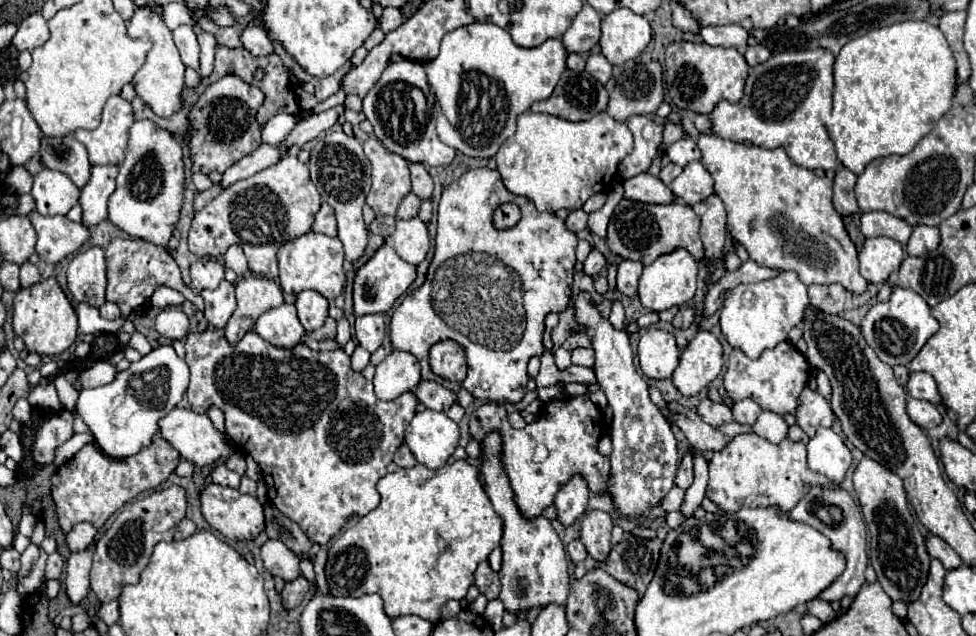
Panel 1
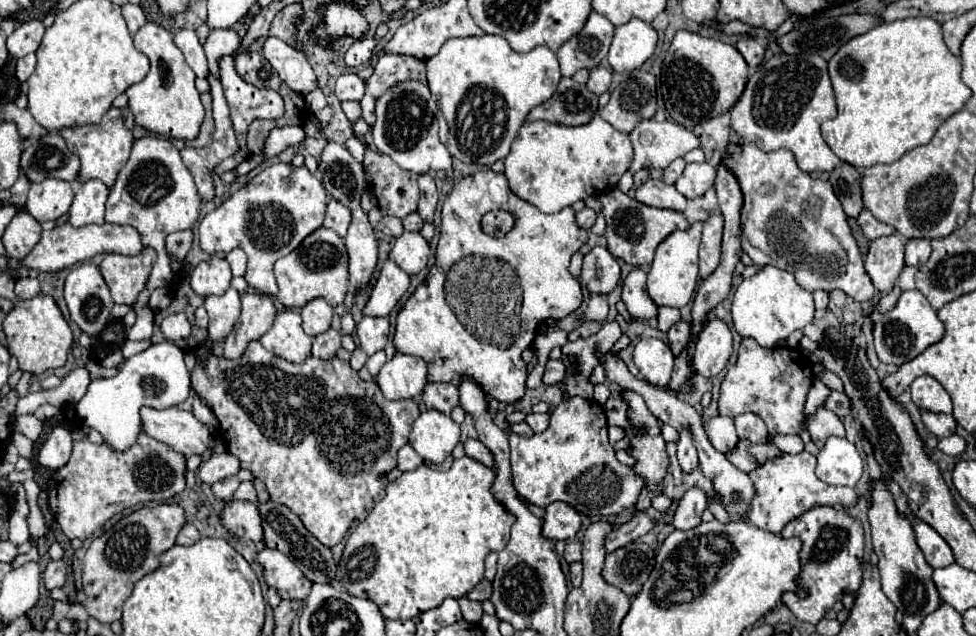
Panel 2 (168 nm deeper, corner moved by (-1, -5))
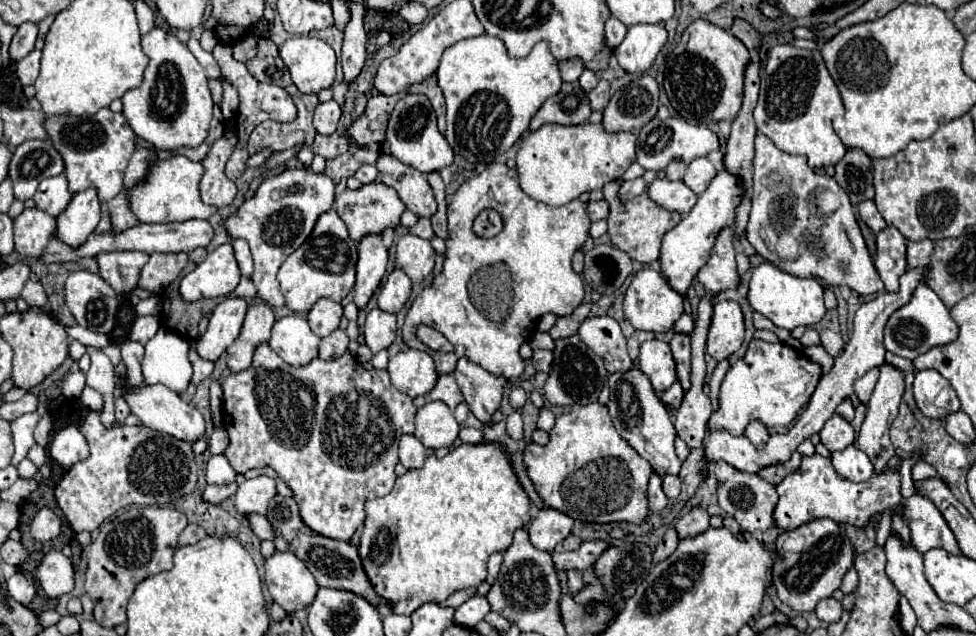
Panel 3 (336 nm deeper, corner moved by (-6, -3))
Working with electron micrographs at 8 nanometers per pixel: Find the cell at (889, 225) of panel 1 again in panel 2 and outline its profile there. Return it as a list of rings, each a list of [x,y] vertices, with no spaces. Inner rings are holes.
[[[867,209],[861,211],[861,215],[857,217],[857,223],[859,223],[859,227],[863,229],[865,237],[871,239],[871,241],[877,239],[877,237],[883,237],[883,235],[893,235],[893,233],[895,233],[895,229],[893,229],[891,225],[885,225],[885,223],[877,221]]]

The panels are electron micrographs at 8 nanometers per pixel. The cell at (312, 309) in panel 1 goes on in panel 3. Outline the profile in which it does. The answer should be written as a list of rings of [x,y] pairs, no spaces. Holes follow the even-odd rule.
[[[320,299],[310,311],[308,311],[308,323],[310,329],[318,335],[330,335],[332,331],[338,329],[342,317],[342,305],[332,301],[332,299]]]

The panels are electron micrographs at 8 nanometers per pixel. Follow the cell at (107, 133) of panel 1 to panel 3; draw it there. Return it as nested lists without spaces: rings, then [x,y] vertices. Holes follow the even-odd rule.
[[[100,109],[94,115],[70,117],[70,115],[54,115],[46,117],[46,131],[50,141],[64,157],[64,175],[68,177],[68,185],[72,193],[80,193],[88,187],[96,187],[100,201],[110,201],[124,187],[124,171],[132,153],[136,151],[134,131],[128,125],[122,113],[114,113],[110,109]]]

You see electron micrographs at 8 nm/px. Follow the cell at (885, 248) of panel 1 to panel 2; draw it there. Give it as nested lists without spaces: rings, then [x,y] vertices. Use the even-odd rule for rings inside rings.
[[[897,233],[879,237],[871,243],[867,259],[865,259],[865,271],[869,273],[879,293],[889,293],[893,289],[901,269],[905,267],[903,251],[905,247]]]

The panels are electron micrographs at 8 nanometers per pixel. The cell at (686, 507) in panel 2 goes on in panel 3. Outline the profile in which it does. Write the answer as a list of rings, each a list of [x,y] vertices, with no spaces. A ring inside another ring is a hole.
[[[694,507],[690,509],[690,513],[686,513],[684,517],[680,517],[676,521],[676,531],[678,531],[678,537],[684,539],[684,537],[696,537],[700,533],[704,533],[710,523],[708,523],[708,513],[702,509],[702,507]]]

